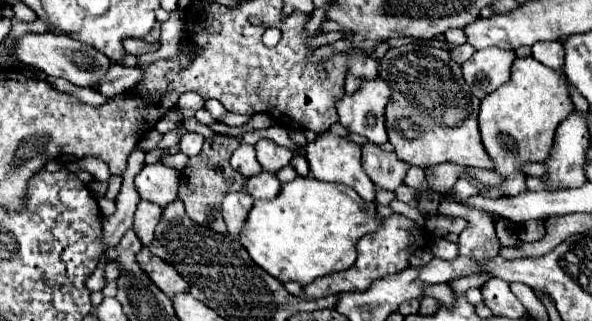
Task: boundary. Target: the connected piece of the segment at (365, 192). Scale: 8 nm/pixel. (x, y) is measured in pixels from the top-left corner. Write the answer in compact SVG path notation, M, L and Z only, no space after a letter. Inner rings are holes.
M323 132L317 136L315 142L311 142L305 148L305 158L309 162L313 178L321 182L347 184L363 198L363 202L375 202L375 184L367 178L367 174L361 168L361 146L359 144L353 144L347 138L335 136L331 132Z

